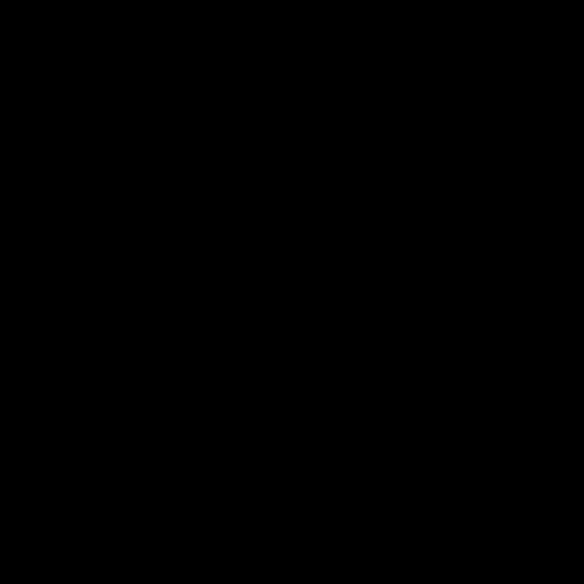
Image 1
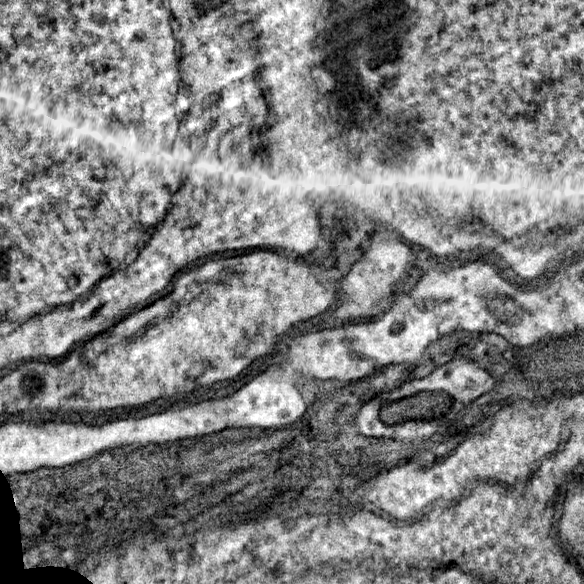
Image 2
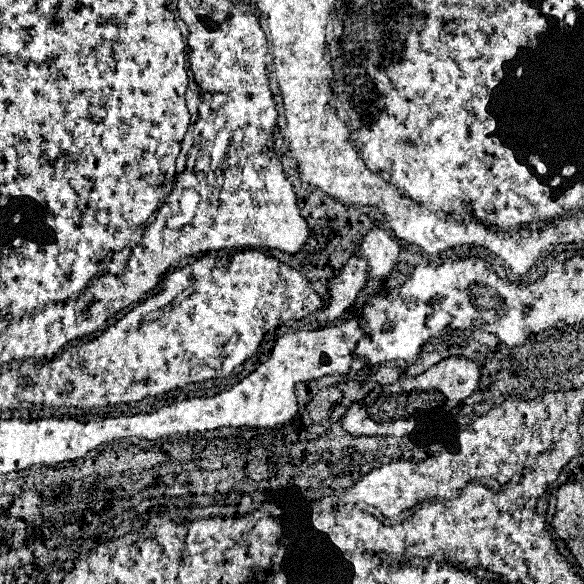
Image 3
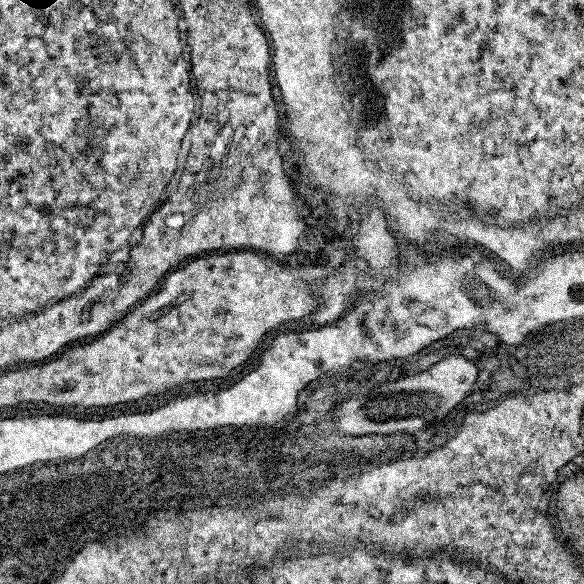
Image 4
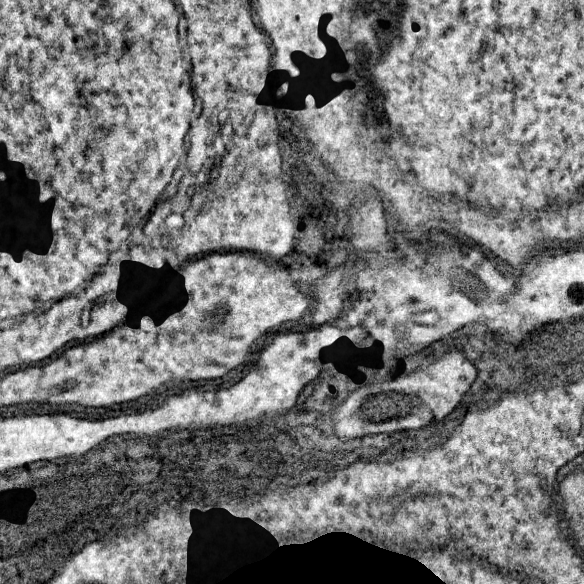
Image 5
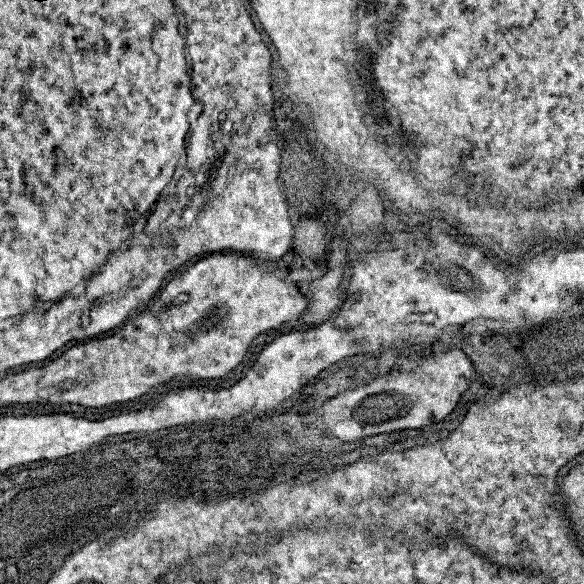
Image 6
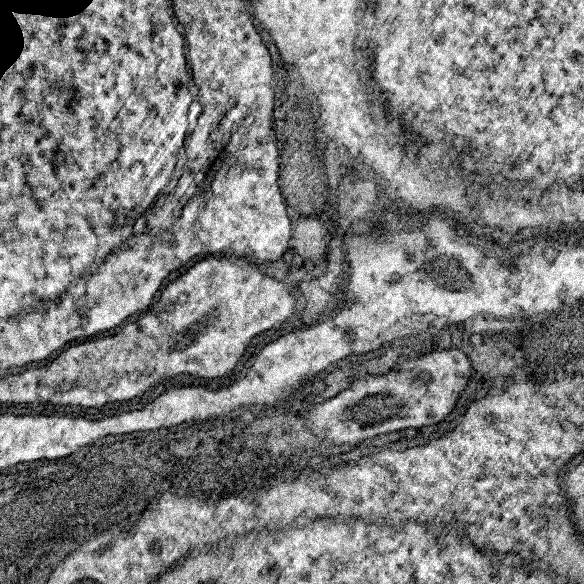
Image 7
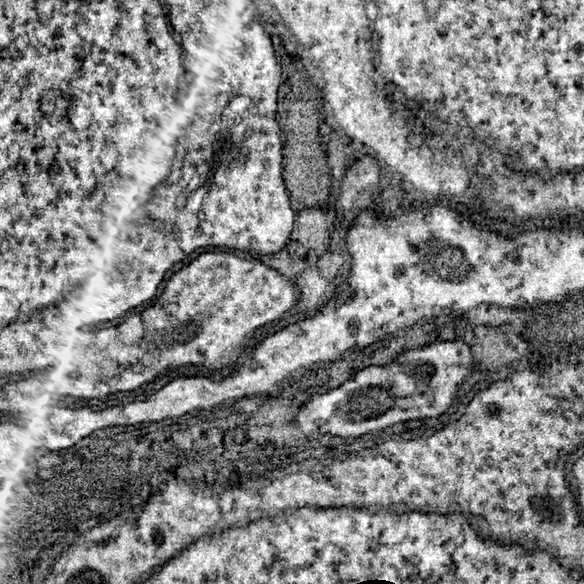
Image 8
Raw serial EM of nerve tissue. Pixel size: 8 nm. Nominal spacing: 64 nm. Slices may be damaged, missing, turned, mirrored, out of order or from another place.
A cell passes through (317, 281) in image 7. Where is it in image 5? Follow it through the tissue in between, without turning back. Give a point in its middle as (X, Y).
(330, 300)

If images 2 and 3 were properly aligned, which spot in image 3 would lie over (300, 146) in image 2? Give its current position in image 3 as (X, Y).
(308, 147)

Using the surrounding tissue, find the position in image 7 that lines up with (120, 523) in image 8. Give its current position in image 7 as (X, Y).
(116, 532)

